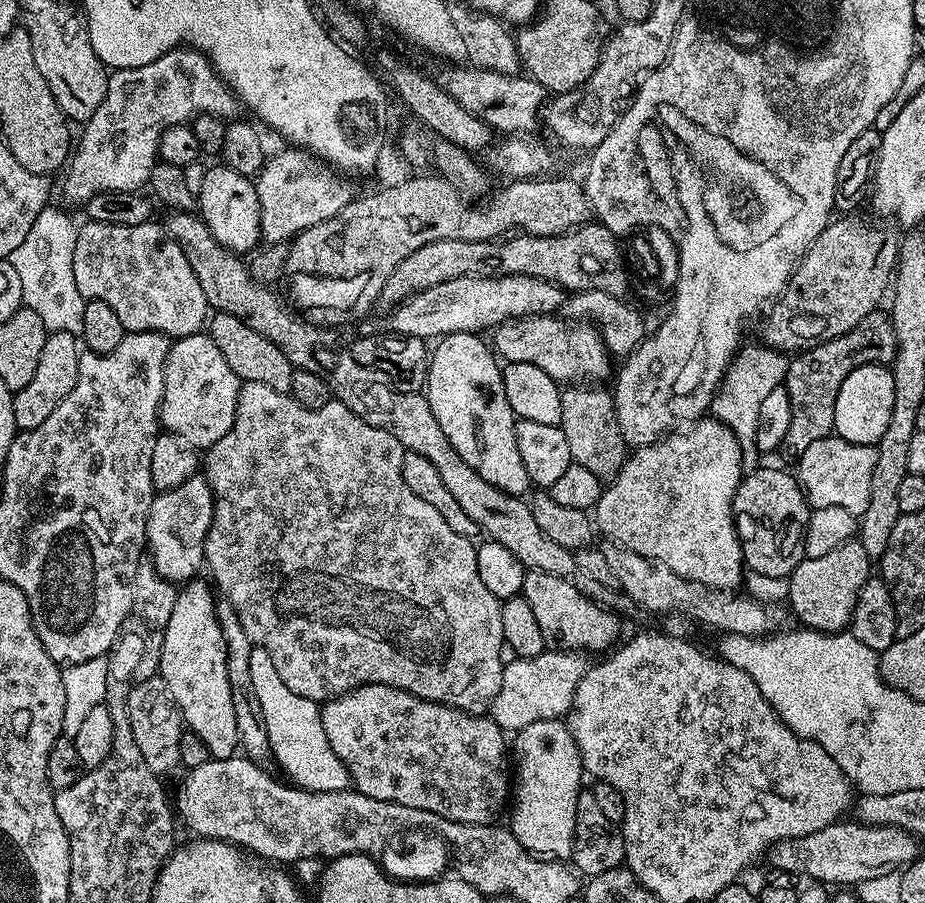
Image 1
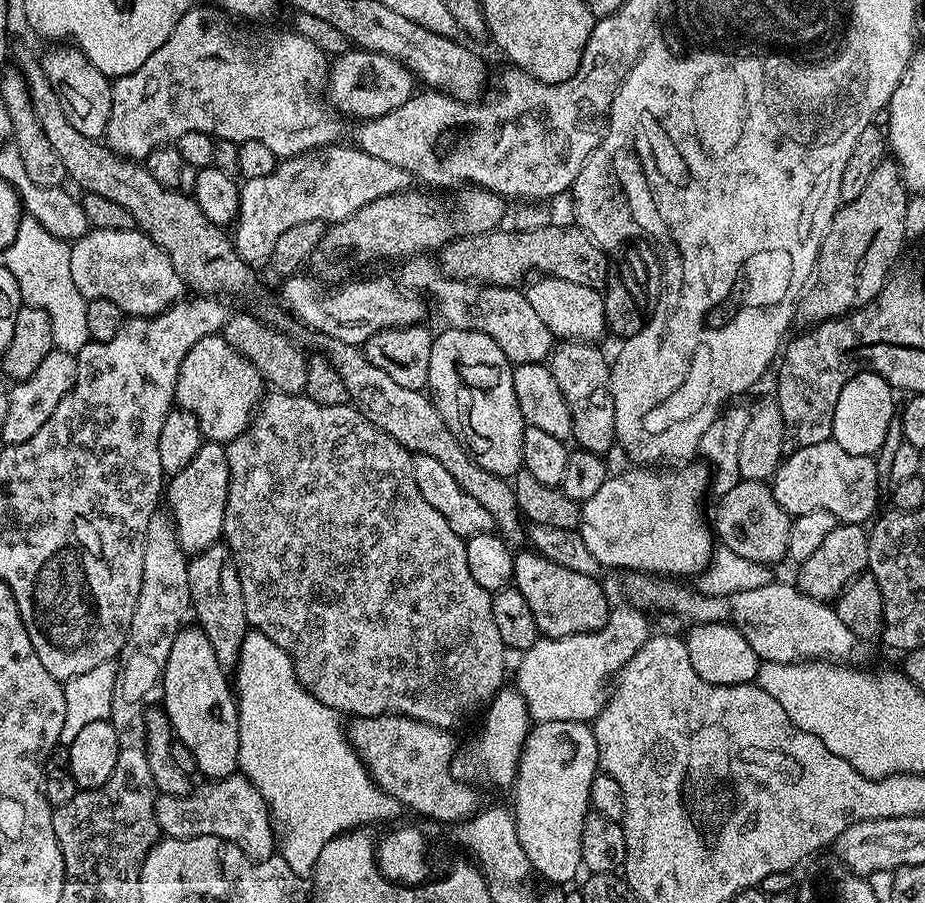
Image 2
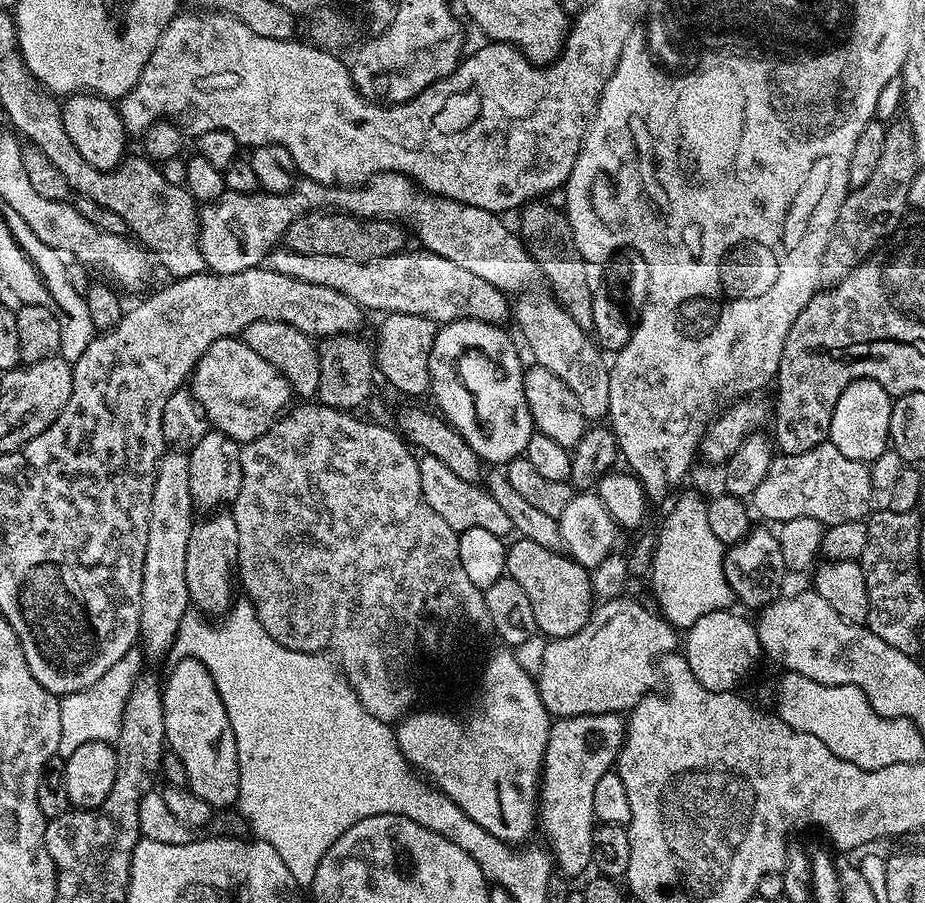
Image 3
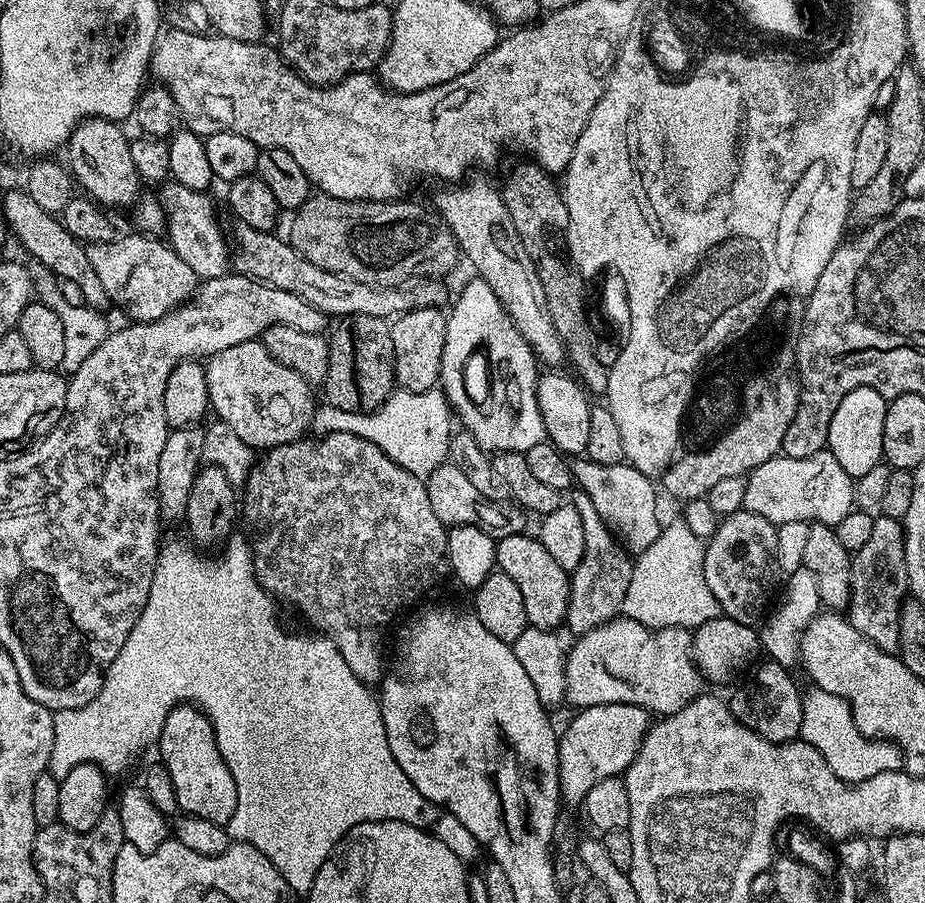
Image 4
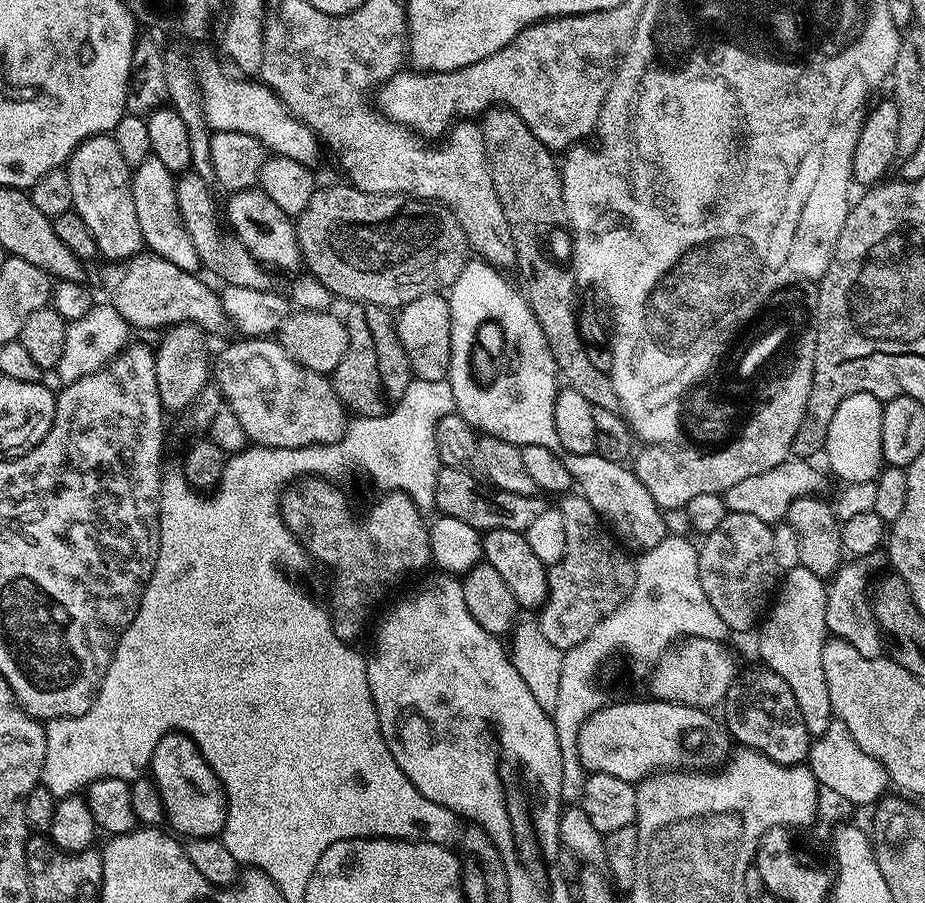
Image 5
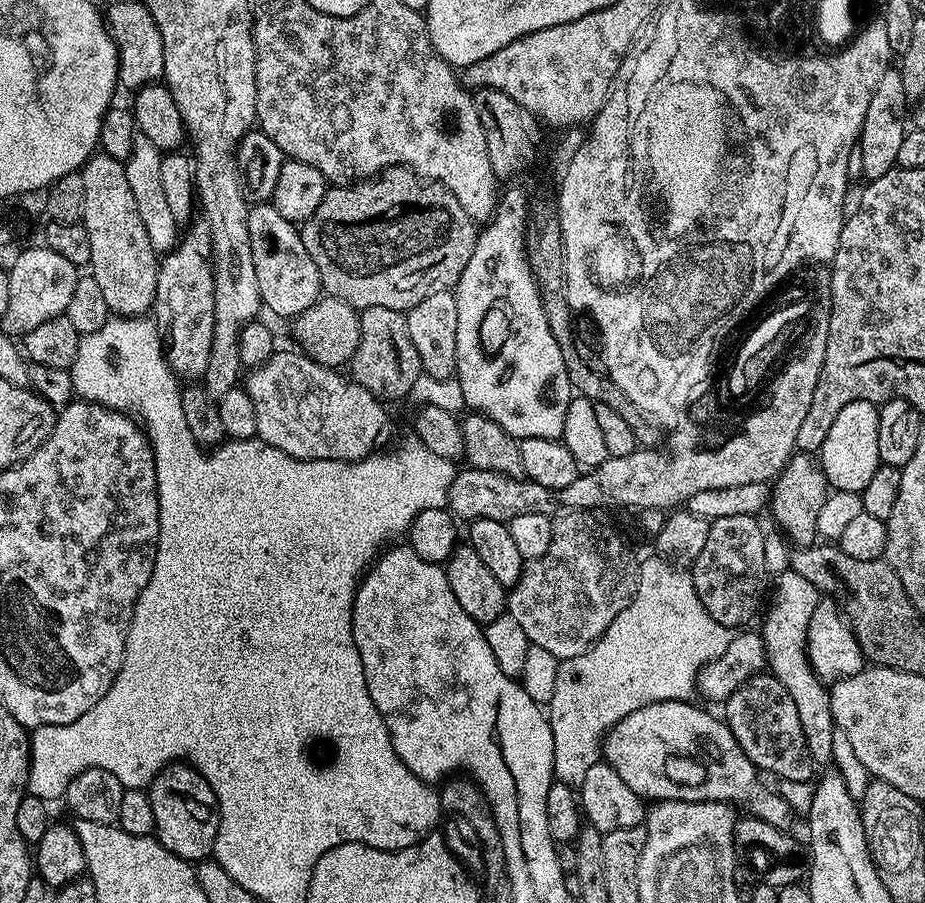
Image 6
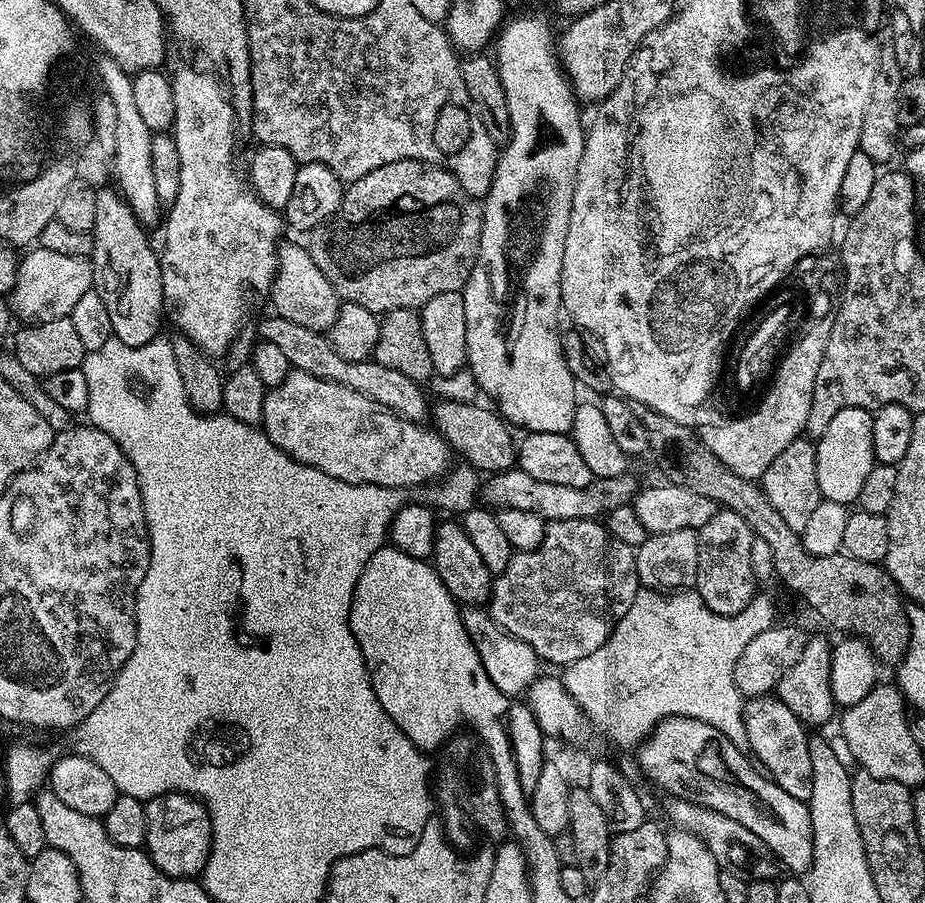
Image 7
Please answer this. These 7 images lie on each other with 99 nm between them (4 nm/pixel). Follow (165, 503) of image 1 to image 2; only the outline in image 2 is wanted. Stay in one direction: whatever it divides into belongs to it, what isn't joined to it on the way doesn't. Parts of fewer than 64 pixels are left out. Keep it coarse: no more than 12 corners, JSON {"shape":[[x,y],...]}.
{"shape":[[204,443],[167,481],[183,552],[223,537],[228,449]]}

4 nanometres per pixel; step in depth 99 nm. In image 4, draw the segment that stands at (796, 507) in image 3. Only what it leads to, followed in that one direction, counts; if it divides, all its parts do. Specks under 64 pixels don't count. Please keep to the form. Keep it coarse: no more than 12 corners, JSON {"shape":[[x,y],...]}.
{"shape":[[830,451],[746,476],[743,511],[835,526],[856,485]]}

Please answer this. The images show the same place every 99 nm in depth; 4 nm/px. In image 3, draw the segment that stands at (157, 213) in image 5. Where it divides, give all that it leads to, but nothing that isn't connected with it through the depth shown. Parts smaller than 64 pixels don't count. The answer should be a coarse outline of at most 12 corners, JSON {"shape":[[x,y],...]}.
{"shape":[[401,172],[225,190],[198,212],[205,269],[261,267],[327,208],[412,227],[427,251],[505,294],[542,276],[497,213]]}

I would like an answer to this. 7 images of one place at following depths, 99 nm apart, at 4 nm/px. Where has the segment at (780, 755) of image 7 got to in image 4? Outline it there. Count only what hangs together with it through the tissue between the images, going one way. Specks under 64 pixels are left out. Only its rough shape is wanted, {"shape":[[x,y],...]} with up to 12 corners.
{"shape":[[771,658],[727,697],[742,726],[772,744],[800,736],[802,688]]}

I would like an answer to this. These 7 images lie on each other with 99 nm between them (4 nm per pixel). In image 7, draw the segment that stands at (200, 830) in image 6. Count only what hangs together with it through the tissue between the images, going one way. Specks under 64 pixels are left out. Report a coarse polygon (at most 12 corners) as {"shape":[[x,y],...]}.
{"shape":[[184,792],[147,801],[144,848],[175,880],[212,849],[204,805]]}

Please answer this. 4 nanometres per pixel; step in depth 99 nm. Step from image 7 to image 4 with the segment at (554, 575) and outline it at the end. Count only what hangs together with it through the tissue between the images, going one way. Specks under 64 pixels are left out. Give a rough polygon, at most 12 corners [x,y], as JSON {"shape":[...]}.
{"shape":[[586,493],[584,553],[570,572],[566,628],[594,630],[621,611],[634,560]]}

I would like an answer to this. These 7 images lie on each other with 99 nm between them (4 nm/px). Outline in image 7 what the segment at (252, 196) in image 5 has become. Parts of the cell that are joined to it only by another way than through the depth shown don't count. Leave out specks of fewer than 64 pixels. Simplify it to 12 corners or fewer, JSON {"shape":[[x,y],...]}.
{"shape":[[281,243],[275,315],[327,333],[340,313],[334,286],[303,243]]}

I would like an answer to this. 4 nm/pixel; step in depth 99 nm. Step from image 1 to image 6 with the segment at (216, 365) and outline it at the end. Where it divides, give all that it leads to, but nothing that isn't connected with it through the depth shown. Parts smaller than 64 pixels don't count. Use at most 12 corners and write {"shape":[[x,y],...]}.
{"shape":[[299,350],[246,376],[256,436],[299,460],[364,460],[370,390]]}

